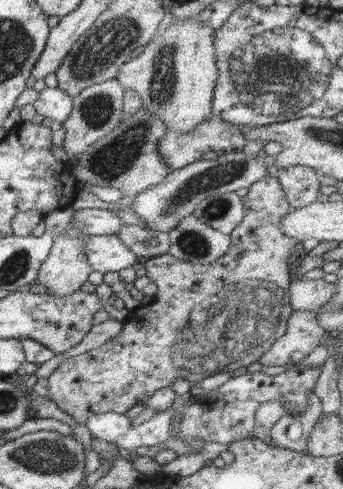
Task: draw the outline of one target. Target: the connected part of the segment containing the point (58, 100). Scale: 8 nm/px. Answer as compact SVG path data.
M39 85L36 95L31 101L37 110L37 114L60 123L70 116L74 106L73 96L70 96L58 86L51 88Z

